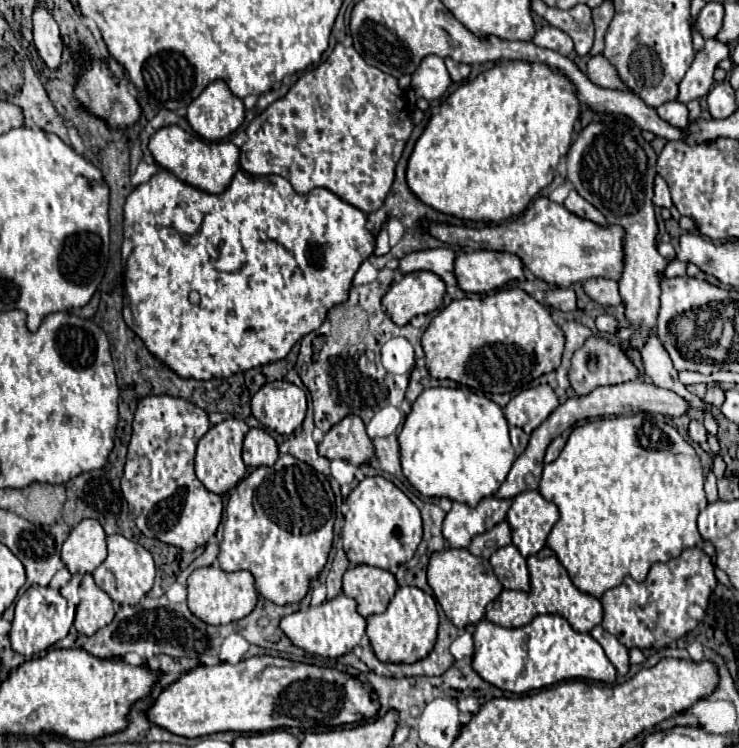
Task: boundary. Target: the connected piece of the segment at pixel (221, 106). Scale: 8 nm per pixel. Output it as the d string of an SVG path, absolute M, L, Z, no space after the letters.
M212 81L202 93L200 97L196 97L188 109L186 109L186 119L190 123L190 127L206 141L222 141L226 139L230 133L234 133L242 121L244 121L244 105L238 97L234 97L228 89L228 85L224 81Z

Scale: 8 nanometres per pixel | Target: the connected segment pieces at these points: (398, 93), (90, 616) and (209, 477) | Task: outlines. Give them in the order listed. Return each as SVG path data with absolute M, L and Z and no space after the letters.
M336 45L324 63L306 71L290 91L268 105L248 125L248 141L240 147L240 167L250 175L280 175L288 179L296 193L308 193L314 187L326 187L342 201L362 213L374 213L382 207L392 181L396 155L400 159L412 133L408 101L398 81L376 67L370 67L354 47Z
M84 575L80 583L80 603L76 607L74 627L82 635L94 635L114 619L114 603L92 579Z
M226 419L208 429L208 433L198 441L196 449L196 475L204 487L216 495L228 493L246 475L246 465L242 461L242 441L248 433L248 425L240 419Z

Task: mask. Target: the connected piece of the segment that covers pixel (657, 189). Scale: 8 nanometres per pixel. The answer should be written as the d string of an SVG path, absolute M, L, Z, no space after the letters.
M656 175L656 179L654 179L654 205L666 207L666 209L672 207L668 185L666 185L666 181L660 175Z

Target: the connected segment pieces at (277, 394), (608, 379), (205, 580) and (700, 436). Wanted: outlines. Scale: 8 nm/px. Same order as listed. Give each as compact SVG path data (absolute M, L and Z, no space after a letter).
M272 381L260 387L250 401L252 415L268 429L290 435L294 433L306 413L306 395L294 383Z
M590 337L572 357L572 367L570 367L570 385L578 395L588 395L590 391L594 391L600 385L616 385L616 383L624 383L624 381L632 381L638 379L638 371L632 363L632 359L626 355L626 351L618 345L608 343L606 339L600 337Z
M218 567L194 569L188 577L188 607L190 611L208 625L226 625L230 621L244 619L254 611L256 587L254 575L250 571L226 573Z
M690 421L688 425L688 437L696 443L704 443L706 441L706 429L700 421Z

